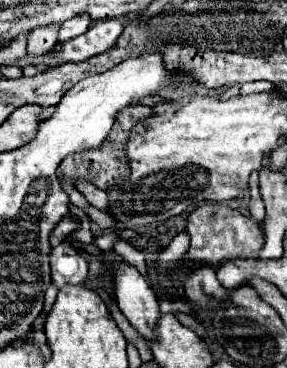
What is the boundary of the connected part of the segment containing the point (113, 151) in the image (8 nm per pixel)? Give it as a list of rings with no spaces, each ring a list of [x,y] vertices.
[[[131,107],[131,109],[121,109],[119,111],[119,117],[115,117],[115,125],[111,129],[111,133],[107,135],[107,141],[103,141],[103,145],[99,145],[97,149],[91,149],[91,151],[83,151],[83,153],[73,153],[69,155],[67,159],[61,161],[59,169],[57,169],[57,175],[67,175],[73,183],[77,179],[87,179],[91,183],[95,183],[99,189],[109,189],[113,187],[113,183],[119,183],[123,181],[123,177],[127,177],[129,173],[129,167],[127,167],[127,159],[125,159],[125,143],[127,143],[127,135],[131,133],[131,125],[135,125],[137,121],[143,121],[145,117],[151,115],[151,109],[149,107]]]

